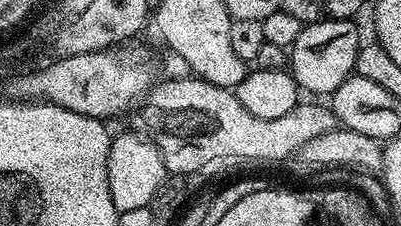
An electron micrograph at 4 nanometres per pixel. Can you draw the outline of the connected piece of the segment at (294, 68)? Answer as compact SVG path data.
M322 17L317 23L302 26L291 48L291 74L302 92L310 91L313 97L332 96L333 91L354 74L355 57L363 42L355 24L353 19Z

